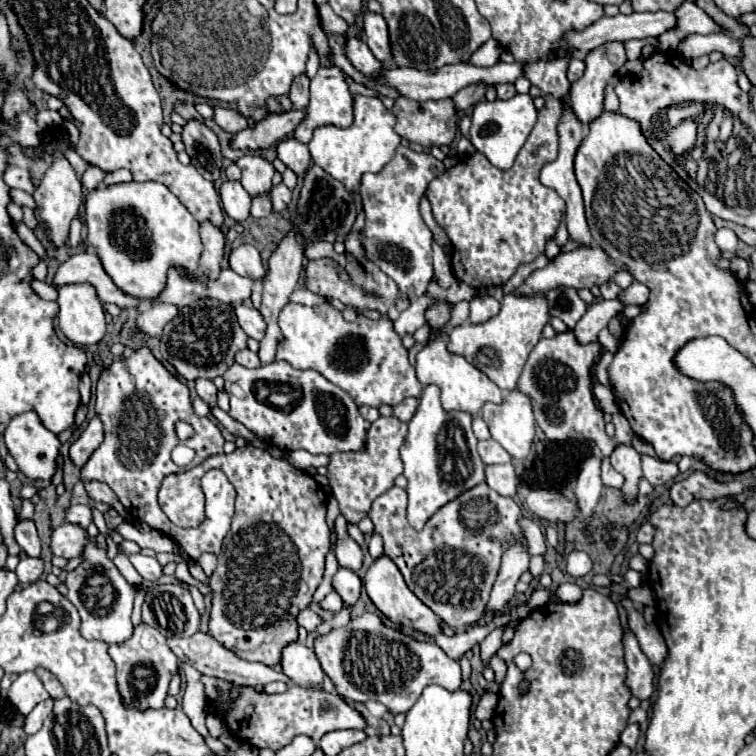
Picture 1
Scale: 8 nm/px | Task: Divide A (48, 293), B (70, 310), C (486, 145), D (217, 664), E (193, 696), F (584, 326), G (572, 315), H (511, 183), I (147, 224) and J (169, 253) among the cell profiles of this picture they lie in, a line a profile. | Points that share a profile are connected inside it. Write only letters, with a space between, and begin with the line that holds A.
A
B
C
D
E
F
G
H
I J

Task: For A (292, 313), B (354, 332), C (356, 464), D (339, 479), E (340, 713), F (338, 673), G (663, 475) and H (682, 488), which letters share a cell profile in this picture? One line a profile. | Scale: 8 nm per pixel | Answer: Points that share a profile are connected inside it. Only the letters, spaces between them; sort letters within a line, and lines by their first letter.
A B
C D
E
F
G
H

